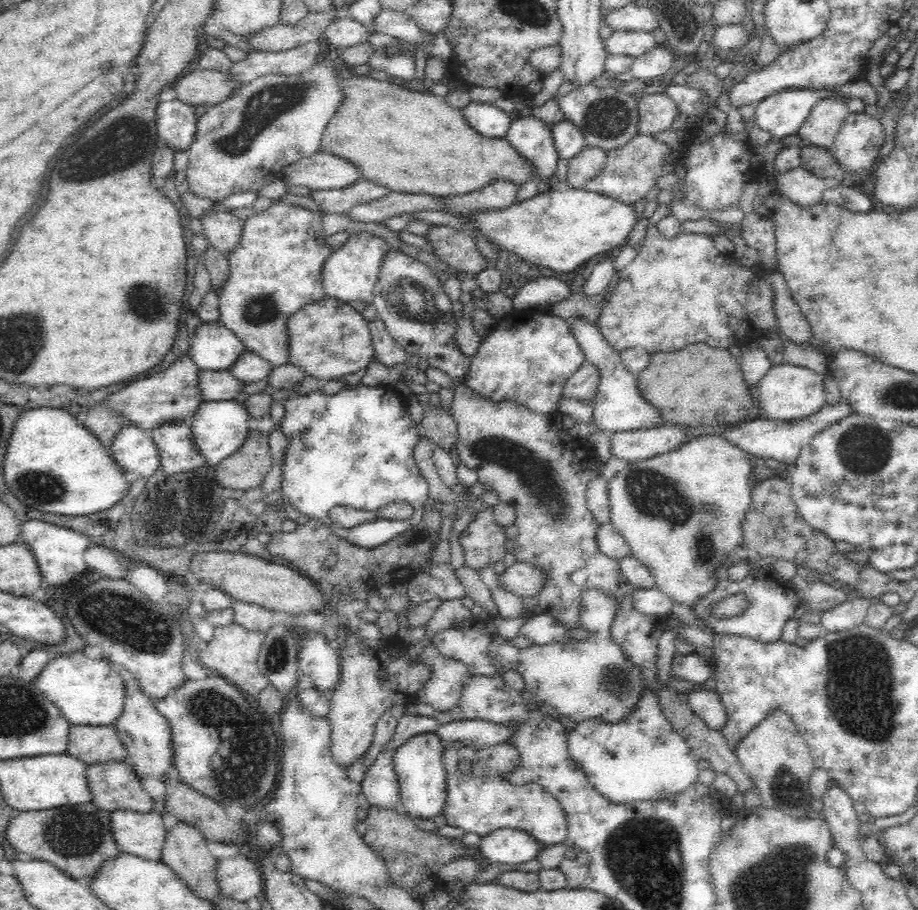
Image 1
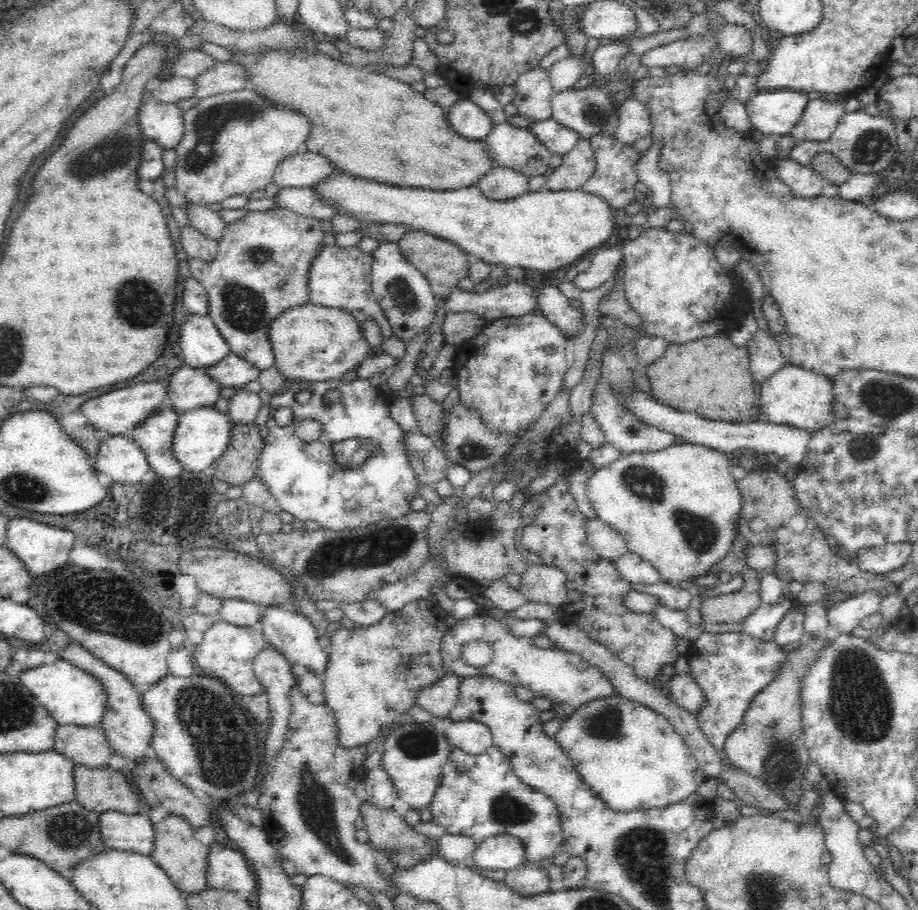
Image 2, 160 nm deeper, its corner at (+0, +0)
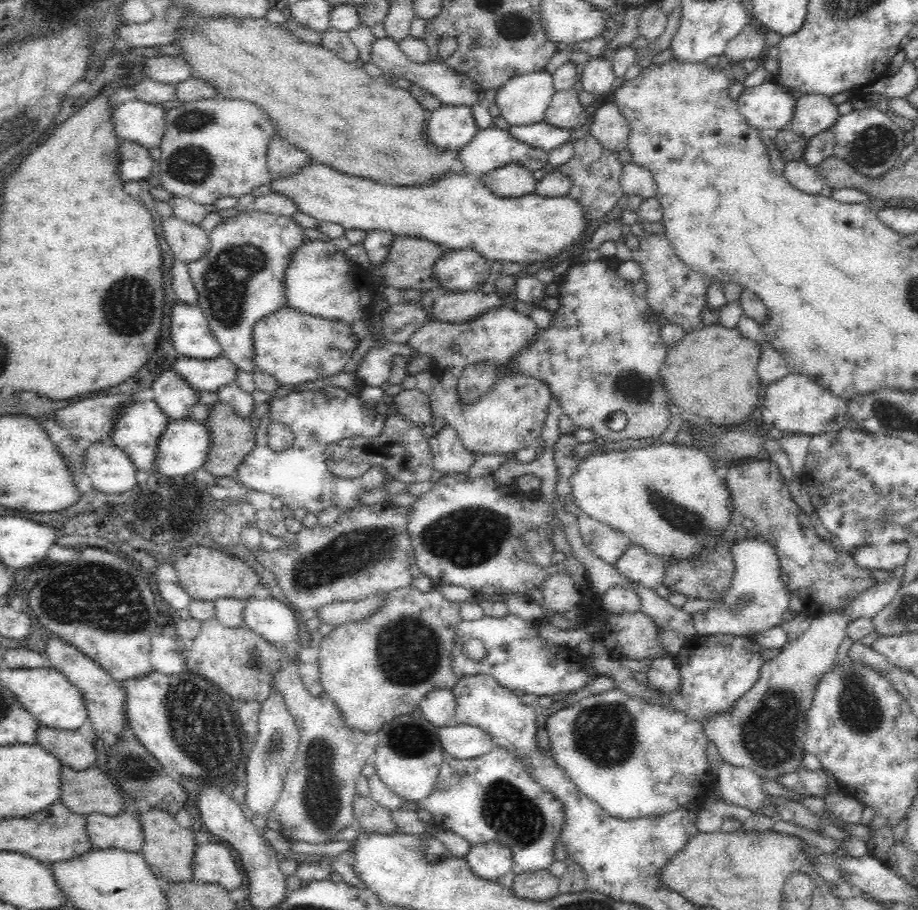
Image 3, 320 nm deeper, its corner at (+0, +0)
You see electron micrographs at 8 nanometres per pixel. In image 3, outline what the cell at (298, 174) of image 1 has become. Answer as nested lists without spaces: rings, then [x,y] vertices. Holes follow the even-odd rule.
[[[277,135],[270,136],[266,144],[266,162],[273,176],[284,178],[298,172],[298,168],[310,164],[313,160],[308,153]]]

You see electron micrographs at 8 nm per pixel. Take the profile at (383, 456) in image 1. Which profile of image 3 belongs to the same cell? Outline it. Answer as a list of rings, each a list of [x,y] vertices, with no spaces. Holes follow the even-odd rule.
[[[362,385],[348,388],[326,386],[322,389],[291,391],[283,398],[269,401],[270,412],[260,417],[260,426],[255,430],[254,448],[240,462],[234,477],[238,483],[252,490],[267,492],[274,496],[276,502],[288,508],[306,508],[307,512],[321,512],[328,506],[340,506],[345,511],[352,510],[361,504],[356,496],[372,488],[380,488],[386,480],[391,480],[384,468],[373,467],[361,476],[345,479],[334,475],[326,465],[325,450],[331,444],[348,442],[355,436],[378,436],[385,428],[385,417],[382,418],[374,408],[364,409],[358,394]],[[272,422],[282,422],[290,426],[295,434],[295,443],[286,450],[276,452],[268,446],[266,432]]]

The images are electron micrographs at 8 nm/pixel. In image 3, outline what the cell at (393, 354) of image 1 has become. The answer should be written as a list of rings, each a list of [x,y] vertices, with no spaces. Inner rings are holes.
[[[302,240],[284,272],[285,307],[295,308],[301,314],[321,316],[351,326],[363,319],[364,308],[372,305],[376,298],[373,276],[362,265],[348,261],[344,252],[336,250],[330,241]]]

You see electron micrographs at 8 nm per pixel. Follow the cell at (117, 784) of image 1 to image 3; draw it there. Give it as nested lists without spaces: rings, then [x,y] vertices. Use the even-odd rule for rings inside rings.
[[[61,766],[61,804],[66,806],[72,813],[86,815],[92,813],[105,814],[106,816],[116,815],[122,810],[123,798],[118,785],[111,778],[97,767],[85,770],[73,770]]]

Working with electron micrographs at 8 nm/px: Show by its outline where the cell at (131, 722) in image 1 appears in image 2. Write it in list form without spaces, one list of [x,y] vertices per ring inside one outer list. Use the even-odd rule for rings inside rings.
[[[70,644],[58,652],[58,659],[66,660],[78,669],[84,669],[94,674],[102,684],[102,689],[107,694],[106,709],[102,712],[101,728],[104,730],[108,745],[116,753],[131,760],[132,763],[140,763],[146,759],[146,750],[150,748],[150,738],[154,732],[154,721],[144,711],[140,703],[140,694],[134,691],[134,685],[118,670],[108,666],[99,658],[96,658],[87,648]]]

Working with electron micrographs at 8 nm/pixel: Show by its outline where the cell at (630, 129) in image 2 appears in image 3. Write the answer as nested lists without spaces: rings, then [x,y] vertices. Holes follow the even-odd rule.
[[[607,101],[595,110],[589,132],[604,149],[619,152],[626,149],[630,127],[618,107]]]

